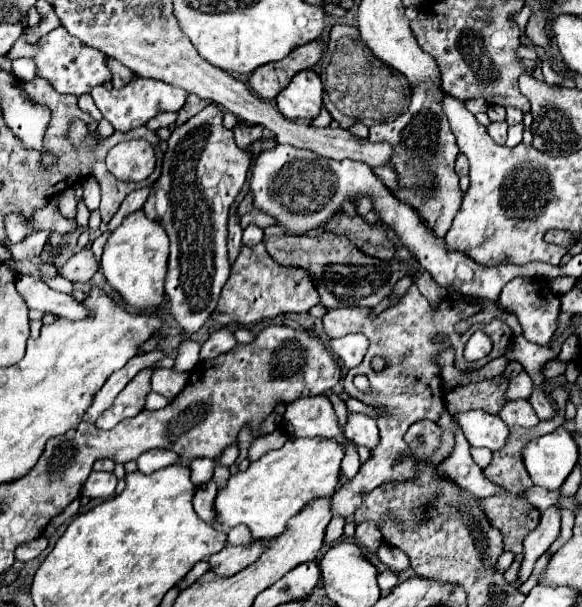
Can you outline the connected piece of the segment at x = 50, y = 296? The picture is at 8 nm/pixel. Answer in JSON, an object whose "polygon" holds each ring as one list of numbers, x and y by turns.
{"polygon":[[21,276,17,288,19,288,19,294,25,298,27,306,33,308,33,310,51,312,51,314,55,314,59,318,67,318,67,320,83,320,91,314,83,306,83,302,77,302,71,294,51,290,41,280]]}

